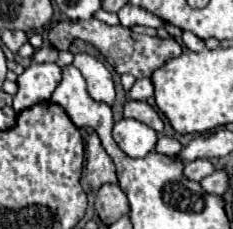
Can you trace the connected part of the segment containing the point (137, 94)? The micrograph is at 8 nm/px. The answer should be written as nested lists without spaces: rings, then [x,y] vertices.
[[[137,79],[137,83],[131,87],[129,97],[135,101],[147,101],[153,97],[153,83],[149,79]]]

